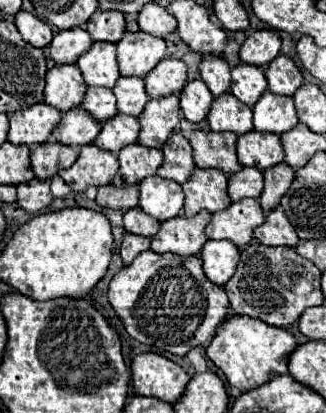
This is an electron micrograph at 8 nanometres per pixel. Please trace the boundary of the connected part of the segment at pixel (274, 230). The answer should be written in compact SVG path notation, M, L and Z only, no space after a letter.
M273 209L267 215L267 221L255 229L255 239L259 239L263 245L269 247L277 247L277 245L295 247L299 243L293 225L285 217L285 213L281 213L281 209Z

